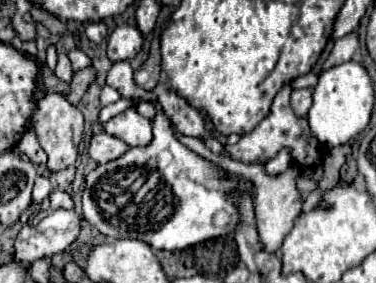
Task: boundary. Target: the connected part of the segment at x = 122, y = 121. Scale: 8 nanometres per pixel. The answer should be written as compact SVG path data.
M135 107L115 115L109 123L105 123L103 129L105 133L125 141L129 147L145 147L149 141L153 141L151 121L143 117Z

